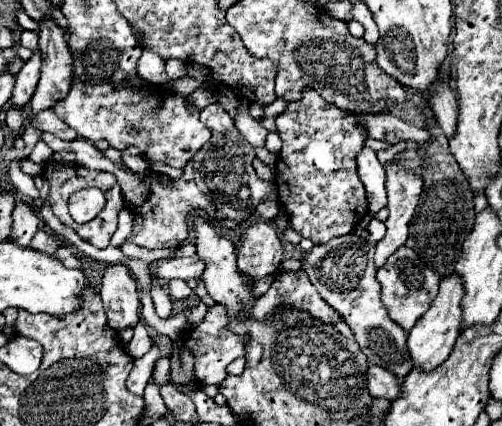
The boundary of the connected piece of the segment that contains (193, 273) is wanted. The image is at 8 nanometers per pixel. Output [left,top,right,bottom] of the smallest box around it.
[147,255,205,279]

